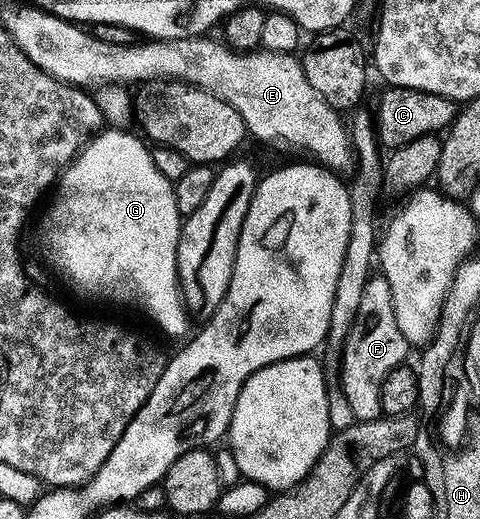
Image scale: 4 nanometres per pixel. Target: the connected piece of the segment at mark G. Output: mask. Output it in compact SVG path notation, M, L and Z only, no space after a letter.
M110 126L105 130L99 131L87 140L82 151L62 169L56 181L56 187L52 192L54 201L47 206L46 213L43 214L42 221L38 224L39 230L42 231L42 252L46 255L47 262L50 263L76 291L83 292L86 296L95 296L98 300L111 300L114 304L127 304L130 308L139 308L140 311L146 312L147 318L150 319L164 335L183 335L182 337L185 337L187 333L191 331L190 323L192 323L192 317L190 313L186 311L186 303L182 300L182 287L178 285L178 233L180 231L180 217L176 210L174 186L171 181L164 178L164 174L160 174L160 170L156 170L156 166L150 157L150 148L147 147L141 139L138 141L132 133L126 131L130 130L123 130L118 126Z

